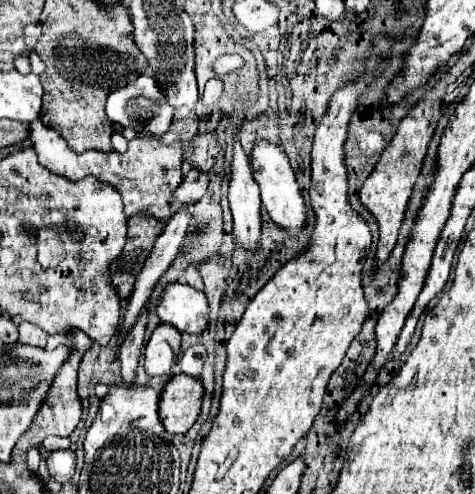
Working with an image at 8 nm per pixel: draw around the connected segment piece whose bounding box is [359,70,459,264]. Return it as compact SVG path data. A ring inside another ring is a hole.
M449 70L445 72L445 76L437 82L437 86L433 90L429 90L411 110L409 114L401 120L393 140L385 146L379 162L375 164L373 172L369 174L369 178L365 180L359 198L361 202L367 206L367 210L377 218L379 224L379 246L377 246L377 264L385 262L391 254L391 250L395 248L397 242L397 234L399 234L399 226L405 218L405 210L407 210L407 202L411 198L413 186L417 182L417 176L423 168L423 160L427 154L427 146L429 140L433 138L435 132L435 106L441 108L445 104L453 102L453 94L451 88L455 84L455 80L459 78L459 70Z

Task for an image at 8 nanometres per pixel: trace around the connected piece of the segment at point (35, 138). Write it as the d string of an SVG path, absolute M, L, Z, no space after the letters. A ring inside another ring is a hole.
M41 120L31 122L29 140L35 146L39 162L43 166L47 166L51 172L65 176L69 180L79 180L83 176L95 176L101 182L113 186L123 198L123 206L125 206L127 216L143 212L143 214L155 216L163 222L167 222L171 218L169 198L173 198L173 190L177 190L177 186L183 182L183 172L181 171L183 151L180 142L167 146L158 140L135 138L128 142L125 154L97 152L97 150L77 154L77 152L69 150L67 142L53 128L43 126ZM169 156L171 156L171 160L169 160Z

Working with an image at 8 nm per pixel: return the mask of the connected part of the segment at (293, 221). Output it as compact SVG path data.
M257 140L253 148L253 178L261 190L261 202L263 208L267 210L269 218L283 228L287 234L297 236L305 224L307 224L307 208L303 202L303 196L299 192L299 186L295 182L295 172L289 164L289 158L285 156L283 148L273 146L265 140Z

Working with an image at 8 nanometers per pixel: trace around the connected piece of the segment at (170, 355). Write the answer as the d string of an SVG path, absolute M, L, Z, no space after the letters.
M159 324L145 346L145 372L149 376L171 374L179 348L181 334L169 324Z

